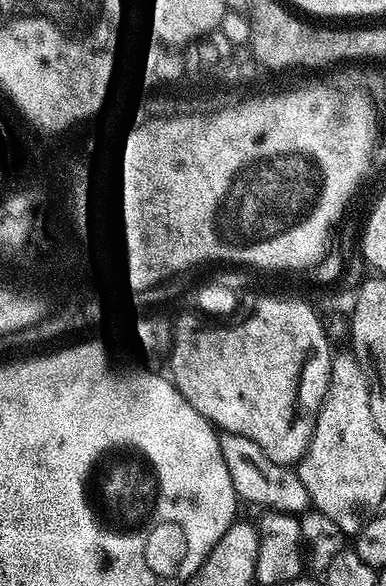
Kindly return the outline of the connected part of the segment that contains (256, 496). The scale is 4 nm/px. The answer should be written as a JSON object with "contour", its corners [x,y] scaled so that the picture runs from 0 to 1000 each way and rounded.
{"contour":[[[573,737],[567,747],[570,787],[585,790],[591,824],[606,831],[624,857],[676,862],[684,872],[759,879],[775,879],[801,867],[798,840],[793,831],[782,831],[782,817],[764,799],[710,790],[710,783],[692,780],[668,756],[648,756],[637,742]]]}

